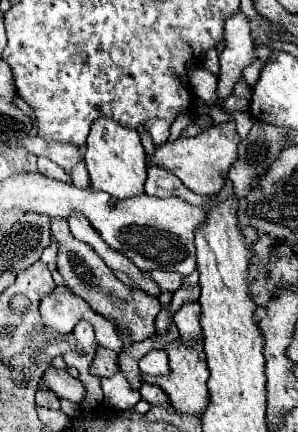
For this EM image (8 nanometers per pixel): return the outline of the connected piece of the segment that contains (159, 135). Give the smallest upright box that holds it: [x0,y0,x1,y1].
[144,119,170,145]

